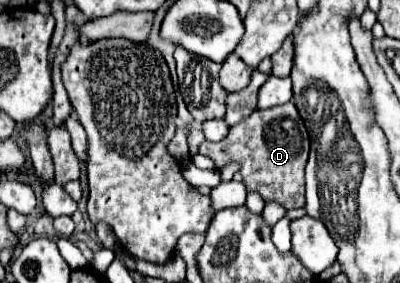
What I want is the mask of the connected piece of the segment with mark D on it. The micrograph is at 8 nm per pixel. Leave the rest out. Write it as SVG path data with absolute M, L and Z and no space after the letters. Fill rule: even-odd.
M293 103L277 105L273 109L255 109L249 119L231 127L229 135L219 143L205 141L199 153L211 157L221 169L229 161L241 165L243 183L247 191L257 191L265 201L277 201L285 209L305 205L305 165L309 157L309 133Z

